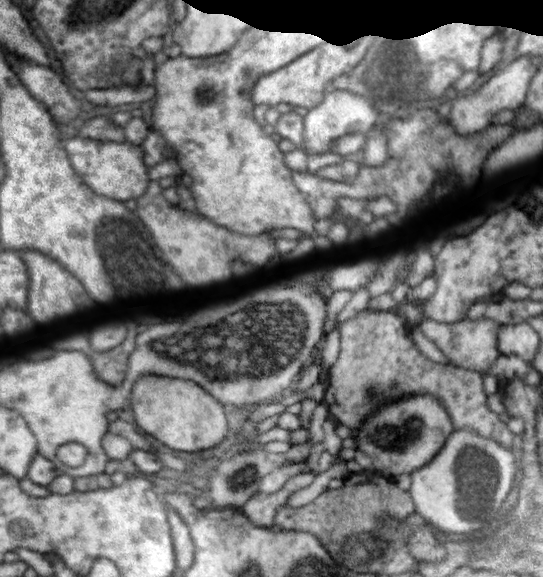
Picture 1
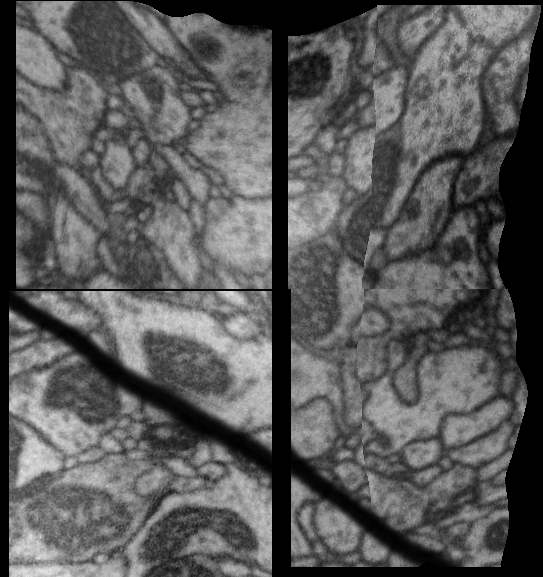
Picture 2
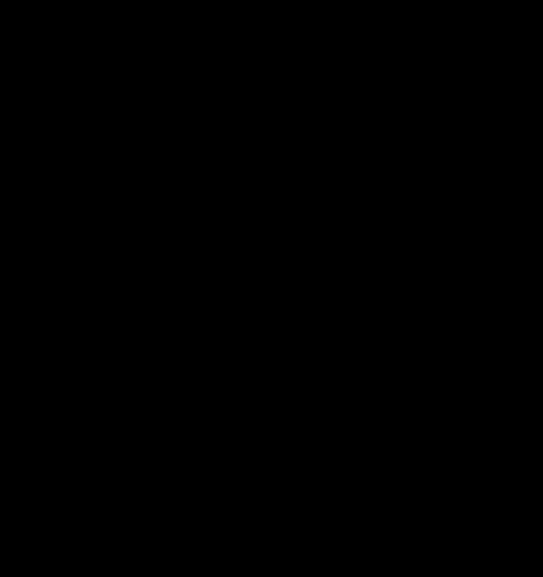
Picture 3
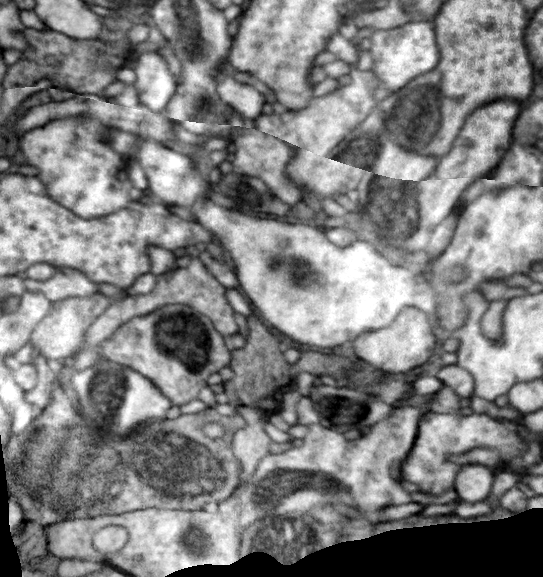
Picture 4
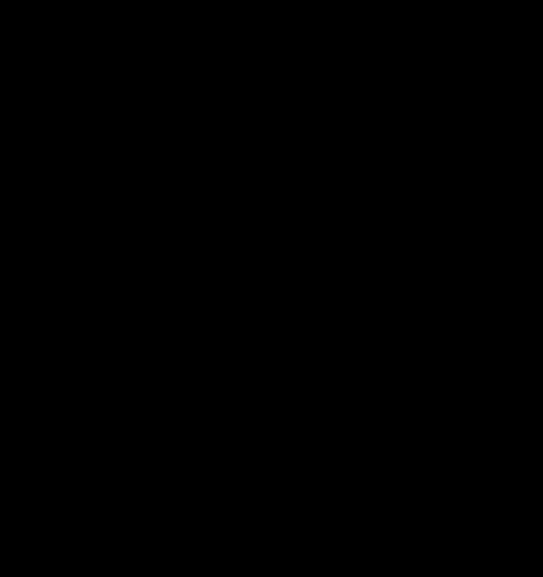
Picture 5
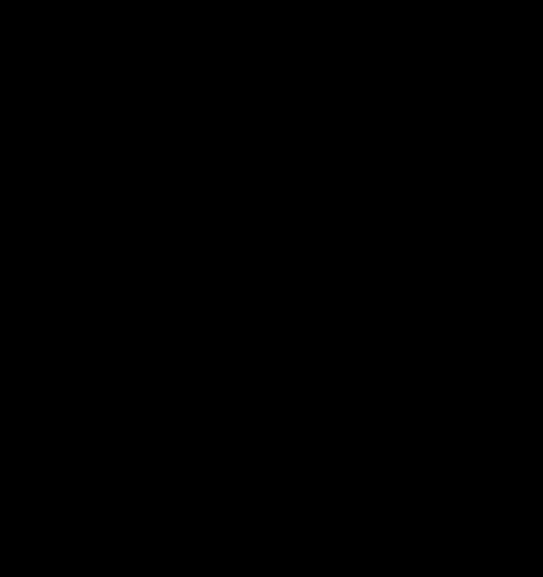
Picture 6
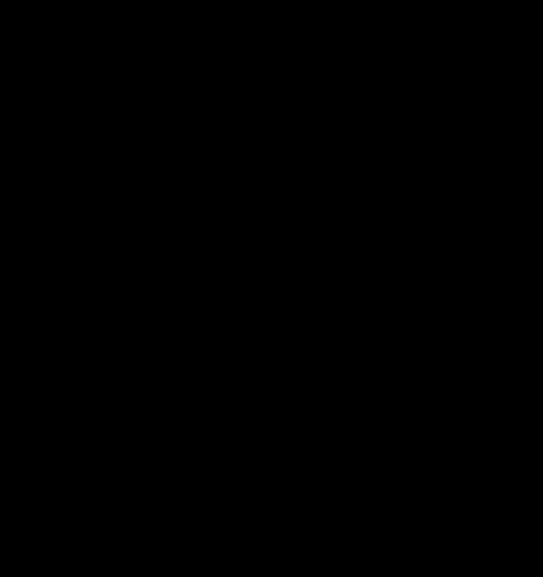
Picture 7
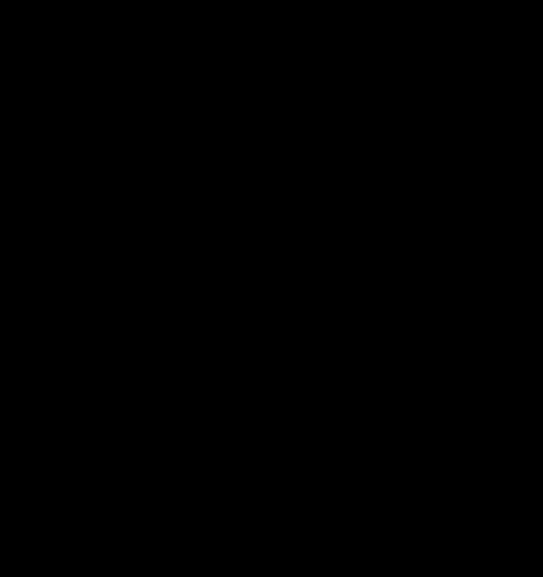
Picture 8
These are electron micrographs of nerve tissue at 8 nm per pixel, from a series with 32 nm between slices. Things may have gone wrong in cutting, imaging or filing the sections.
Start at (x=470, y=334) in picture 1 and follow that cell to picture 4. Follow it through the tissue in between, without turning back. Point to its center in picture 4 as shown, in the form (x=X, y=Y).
(x=63, y=334)

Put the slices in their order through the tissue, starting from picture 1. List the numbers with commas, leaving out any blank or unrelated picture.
1, 2, 4

